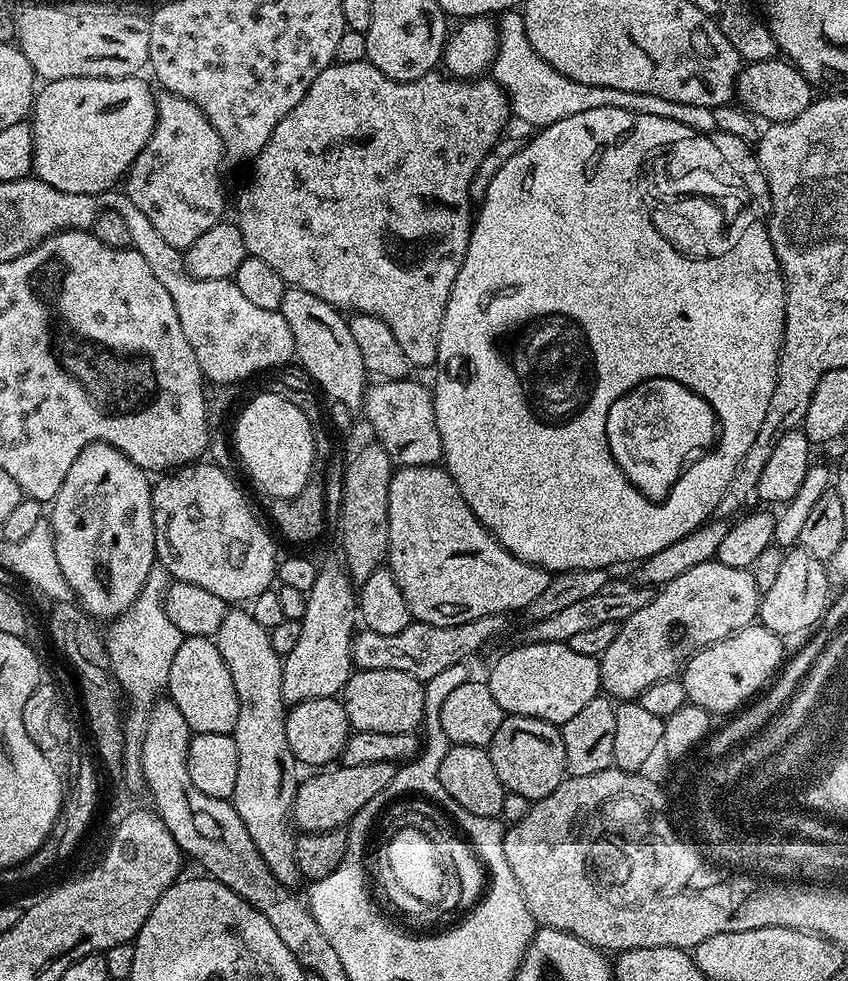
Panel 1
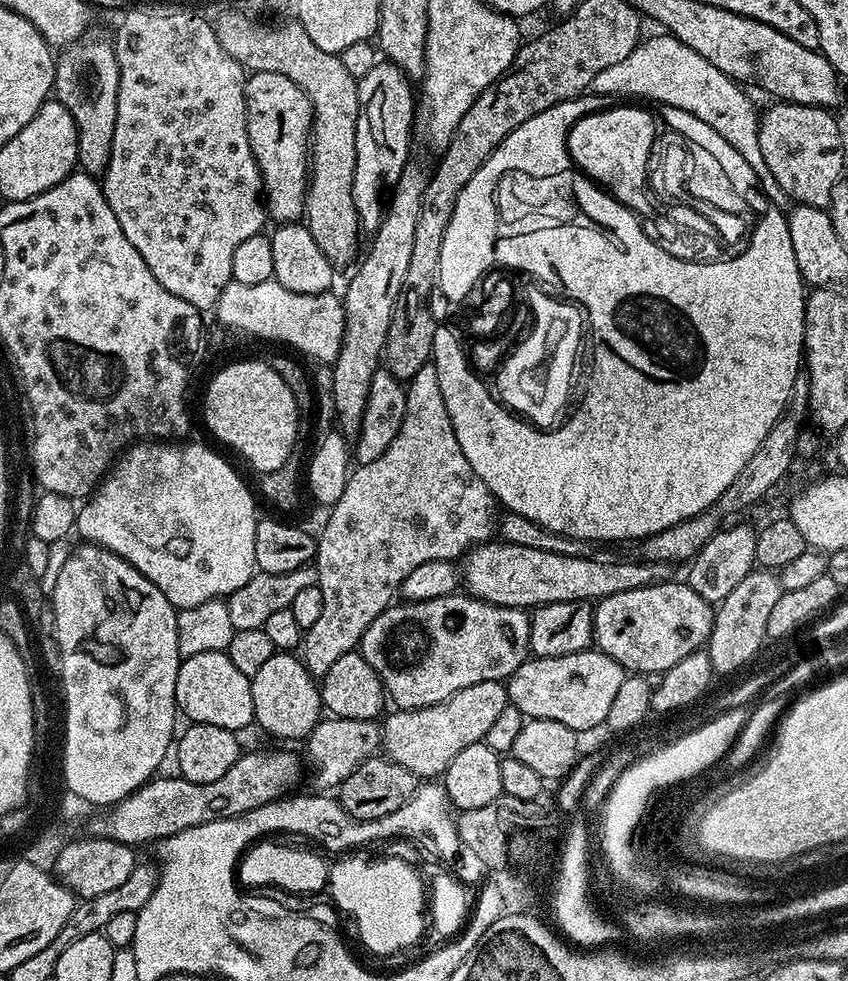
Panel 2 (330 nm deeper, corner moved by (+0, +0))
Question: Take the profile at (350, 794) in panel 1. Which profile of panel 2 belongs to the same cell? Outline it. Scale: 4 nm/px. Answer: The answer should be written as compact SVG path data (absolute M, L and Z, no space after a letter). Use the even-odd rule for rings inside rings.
M495 680L478 682L478 686L458 690L458 694L454 694L449 700L443 700L441 704L393 711L393 716L382 724L383 755L398 766L406 766L406 770L413 772L417 778L439 777L450 766L450 762L454 762L454 758L458 758L458 754L466 750L466 746L474 746L483 741L486 730L490 730L492 723L498 719L498 714L502 714L509 703L507 687L501 681Z

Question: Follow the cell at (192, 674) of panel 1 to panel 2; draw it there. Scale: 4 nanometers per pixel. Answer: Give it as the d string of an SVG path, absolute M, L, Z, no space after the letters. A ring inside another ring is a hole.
M227 651L203 652L181 659L176 683L176 707L185 721L206 726L222 726L237 734L255 721L251 679L230 662Z

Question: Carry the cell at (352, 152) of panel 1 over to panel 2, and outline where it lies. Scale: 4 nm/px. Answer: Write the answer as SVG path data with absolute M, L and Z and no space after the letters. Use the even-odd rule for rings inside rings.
M253 71L244 82L246 130L250 150L264 180L264 203L277 225L291 224L304 215L304 200L310 183L312 103L286 74Z

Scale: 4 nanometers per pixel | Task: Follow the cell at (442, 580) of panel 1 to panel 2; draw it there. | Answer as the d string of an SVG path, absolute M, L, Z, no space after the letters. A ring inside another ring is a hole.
M503 542L478 544L468 549L462 557L462 584L467 595L475 596L477 600L507 608L531 610L550 602L598 602L610 594L623 594L625 590L638 590L673 579L671 563L634 558L634 561L616 560L613 564L607 564L604 560L592 559L591 555L550 554L550 550L530 550L530 546Z

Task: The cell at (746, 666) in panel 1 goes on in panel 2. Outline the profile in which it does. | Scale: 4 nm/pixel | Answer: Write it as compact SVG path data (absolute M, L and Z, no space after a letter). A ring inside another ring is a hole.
M665 582L651 584L638 590L625 590L623 594L604 596L594 608L594 634L592 635L595 647L613 656L623 668L632 674L658 672L663 674L670 670L686 654L701 651L707 645L708 636L712 633L713 605L708 603L702 594L698 594L686 582Z

